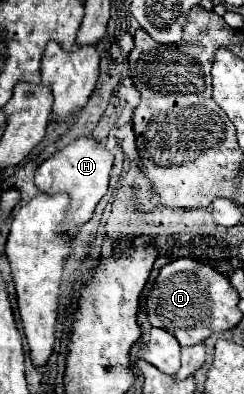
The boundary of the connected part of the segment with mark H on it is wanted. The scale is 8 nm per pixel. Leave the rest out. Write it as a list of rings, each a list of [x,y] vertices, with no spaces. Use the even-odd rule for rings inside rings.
[[[93,137],[73,139],[67,147],[53,153],[49,159],[45,159],[39,165],[39,169],[35,171],[35,185],[39,191],[47,191],[47,193],[65,191],[71,195],[71,209],[63,231],[73,231],[91,219],[95,205],[107,193],[111,167],[113,167],[113,153]]]

